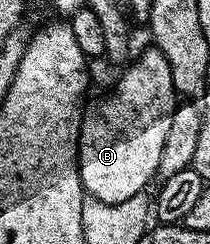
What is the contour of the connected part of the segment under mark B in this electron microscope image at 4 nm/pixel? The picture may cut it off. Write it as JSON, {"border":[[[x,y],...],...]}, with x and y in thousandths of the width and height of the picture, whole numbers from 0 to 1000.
{"border":[[[729,184],[700,193],[700,209],[657,246],[643,238],[595,279],[605,291],[586,287],[567,303],[557,340],[510,385],[529,385],[510,406],[476,410],[467,439],[405,443],[390,525],[371,537],[371,705],[390,730],[395,787],[433,816],[471,816],[500,832],[610,824],[610,807],[681,795],[700,779],[714,730],[752,717],[762,627],[781,627],[800,512],[819,512],[838,377],[800,234],[781,234],[781,217]]]}

